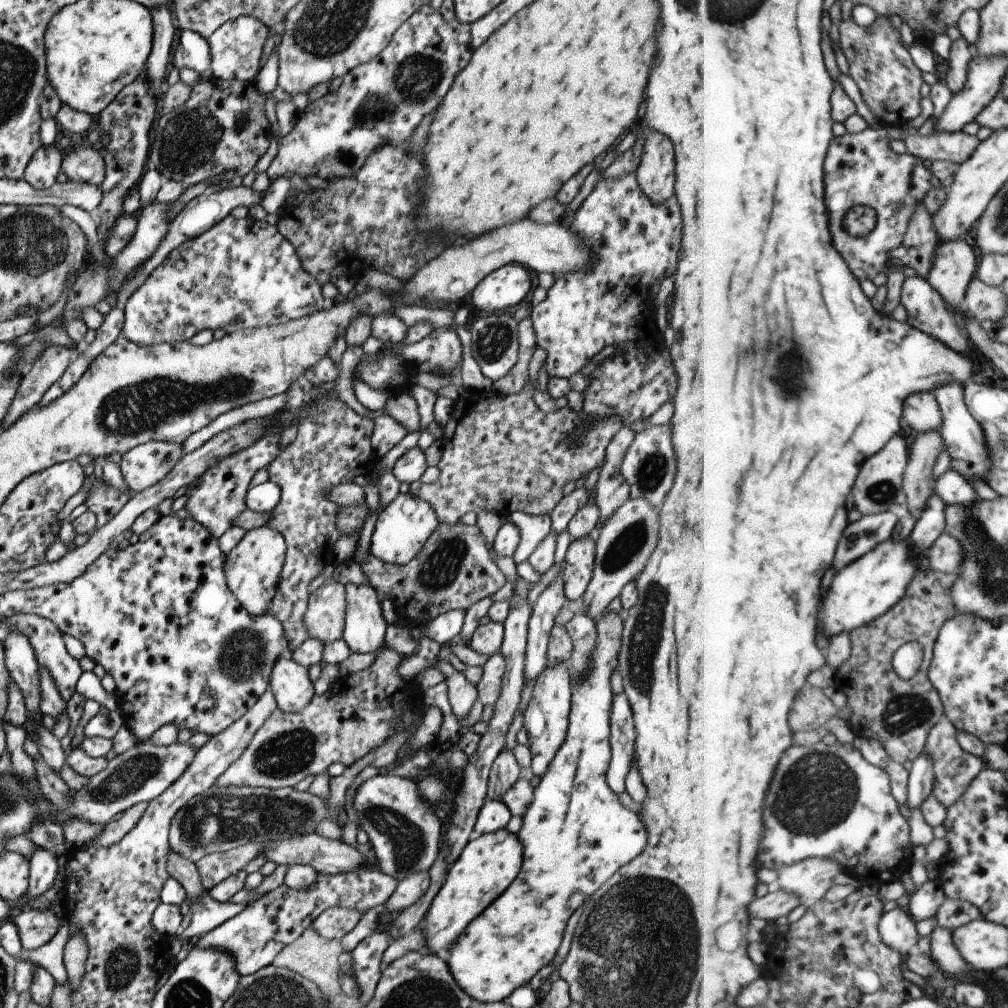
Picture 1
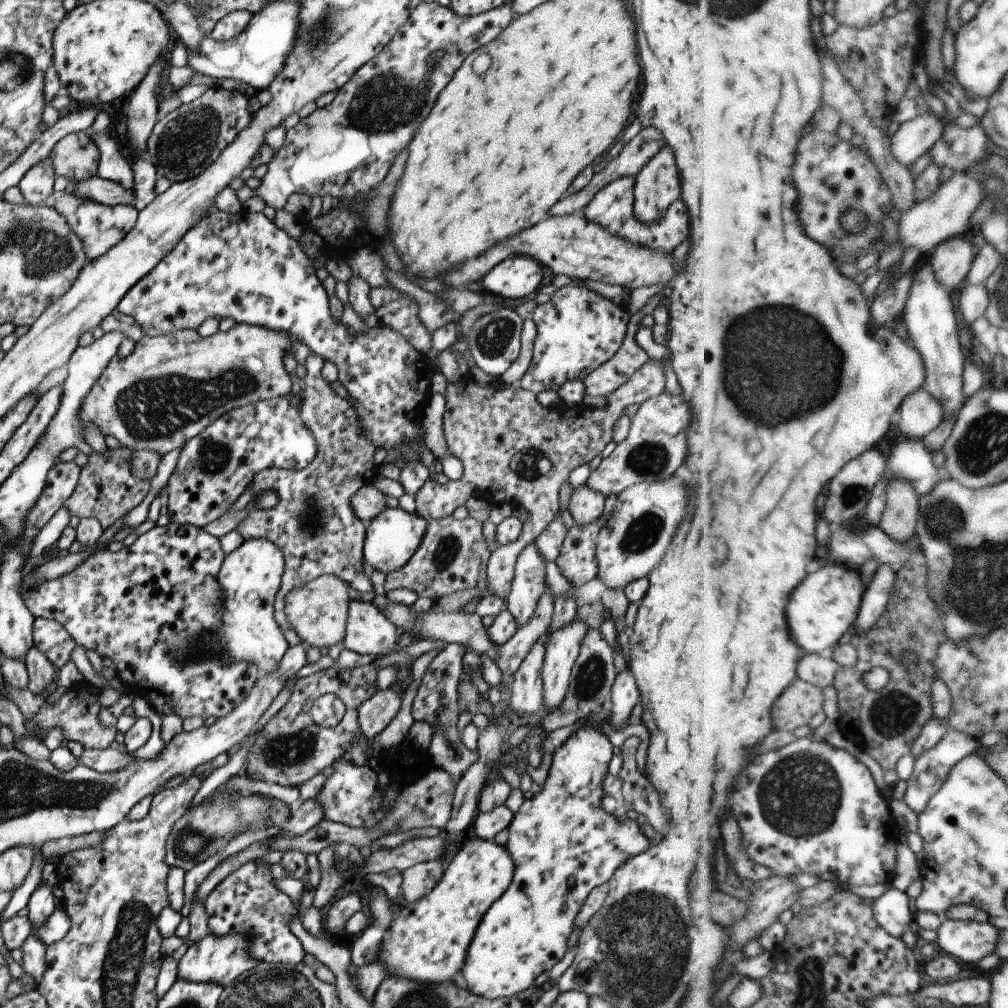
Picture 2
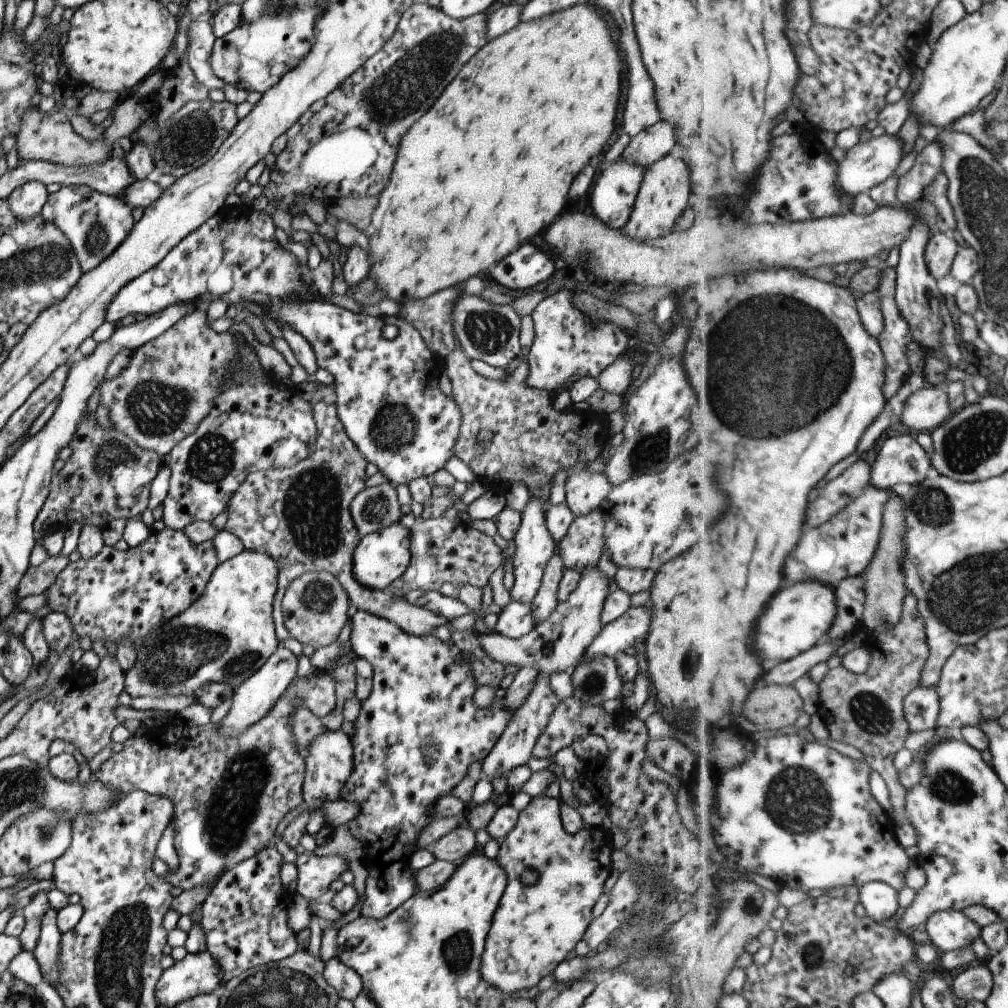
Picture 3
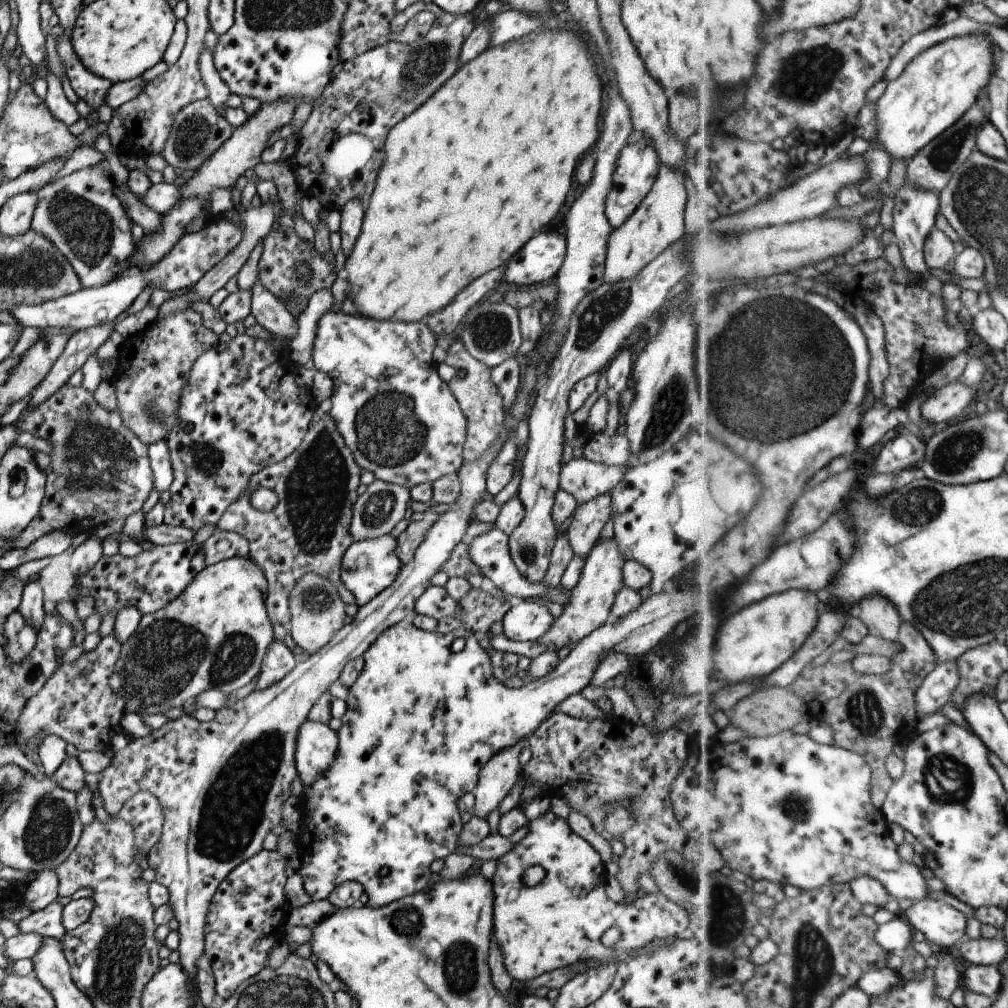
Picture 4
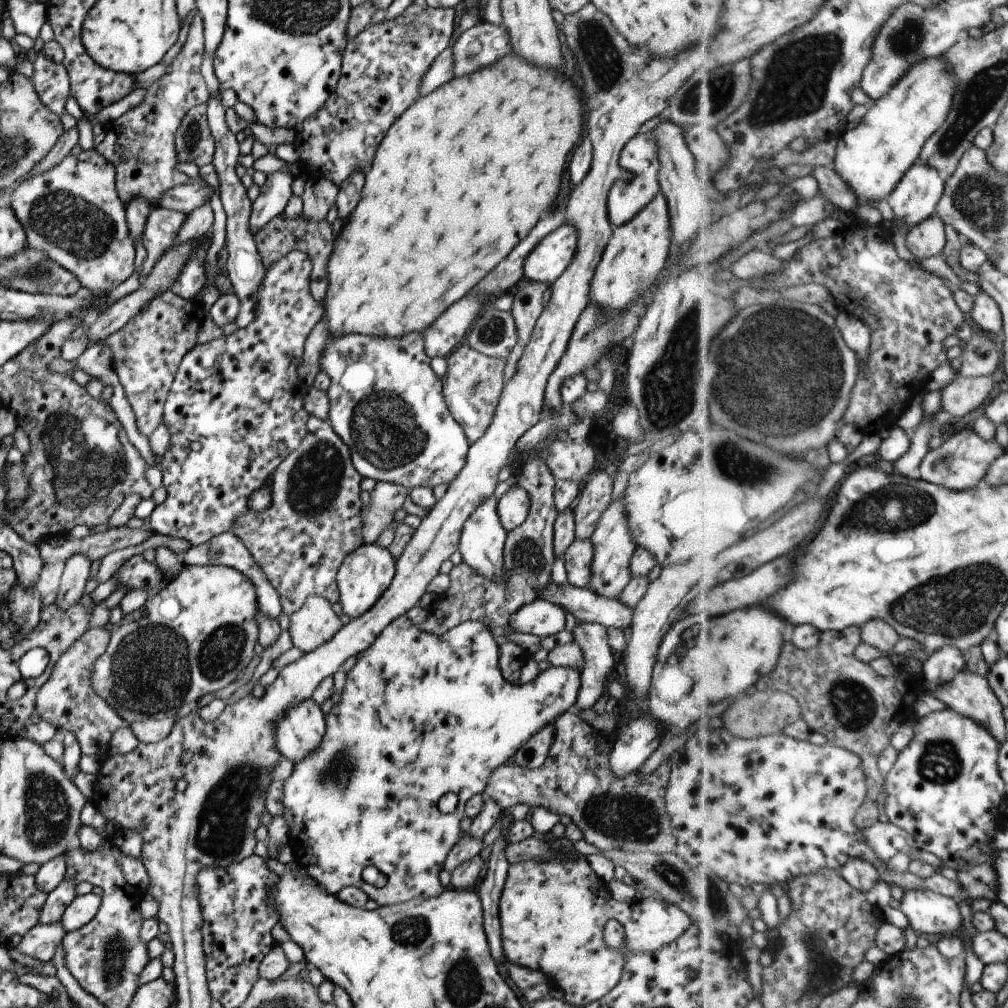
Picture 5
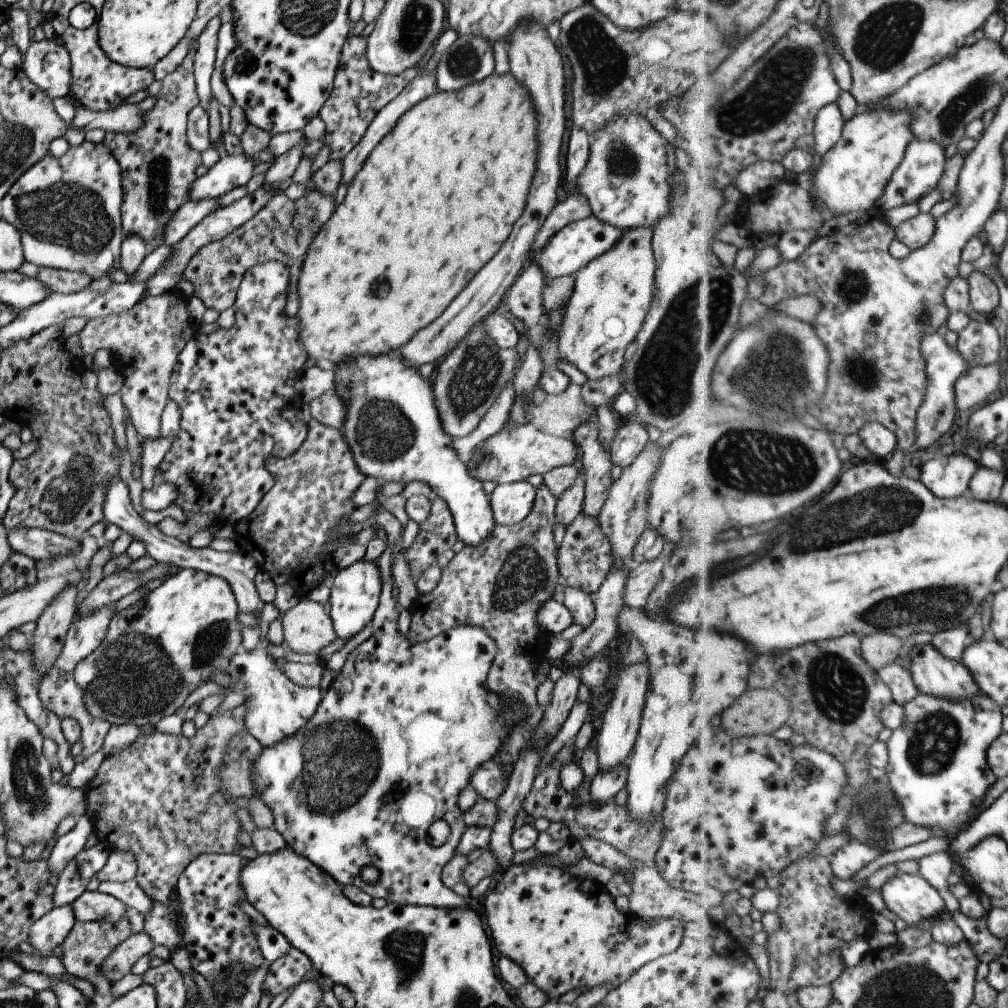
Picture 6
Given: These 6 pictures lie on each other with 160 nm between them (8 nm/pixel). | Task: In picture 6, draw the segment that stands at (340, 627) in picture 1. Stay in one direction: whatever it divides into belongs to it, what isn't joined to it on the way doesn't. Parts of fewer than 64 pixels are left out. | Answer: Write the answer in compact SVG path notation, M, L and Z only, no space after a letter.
M306 598L289 608L280 623L283 642L299 654L315 655L336 637L330 616L319 603Z

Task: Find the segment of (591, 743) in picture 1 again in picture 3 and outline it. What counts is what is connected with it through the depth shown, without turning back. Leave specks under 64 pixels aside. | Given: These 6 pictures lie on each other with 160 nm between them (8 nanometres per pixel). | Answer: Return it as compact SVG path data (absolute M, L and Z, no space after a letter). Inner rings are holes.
M544 795L531 797L527 806L518 812L517 822L504 836L495 858L506 876L506 883L480 954L479 972L485 984L505 997L515 990L535 986L539 978L551 973L561 961L573 955L575 944L582 939L583 931L590 925L591 907L602 893L603 883L612 869L613 847L610 838L609 829L599 826L583 824L577 832L565 832L560 823L559 798ZM526 870L536 873L533 884L526 885L520 881Z

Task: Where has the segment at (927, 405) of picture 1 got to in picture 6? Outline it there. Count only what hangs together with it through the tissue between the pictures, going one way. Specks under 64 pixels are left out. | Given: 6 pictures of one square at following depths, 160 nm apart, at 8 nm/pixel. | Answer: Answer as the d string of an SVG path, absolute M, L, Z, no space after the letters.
M997 362L983 367L967 369L955 383L956 403L959 410L981 406L987 396L995 394L1001 386L1001 372Z

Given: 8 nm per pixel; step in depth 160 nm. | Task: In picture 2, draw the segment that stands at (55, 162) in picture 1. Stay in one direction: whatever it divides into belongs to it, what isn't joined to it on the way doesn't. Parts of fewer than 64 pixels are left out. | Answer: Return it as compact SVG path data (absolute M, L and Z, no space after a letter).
M49 156L36 162L16 184L16 188L29 205L38 205L48 195L53 194L52 186L55 179L52 162Z

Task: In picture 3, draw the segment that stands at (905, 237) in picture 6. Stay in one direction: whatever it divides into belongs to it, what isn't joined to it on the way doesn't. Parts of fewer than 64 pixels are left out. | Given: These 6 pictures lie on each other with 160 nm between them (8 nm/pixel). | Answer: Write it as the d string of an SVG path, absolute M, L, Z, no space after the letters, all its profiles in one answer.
M934 231L926 248L927 266L931 274L937 279L951 274L952 266L961 247L950 233Z

